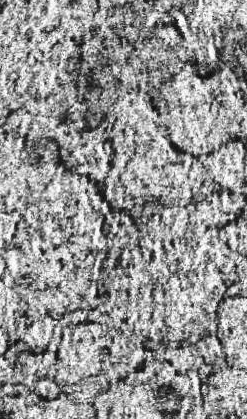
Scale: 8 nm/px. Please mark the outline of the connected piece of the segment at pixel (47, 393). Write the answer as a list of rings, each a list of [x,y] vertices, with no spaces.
[[[42,379],[36,387],[34,387],[34,393],[40,397],[40,399],[52,399],[60,393],[60,387],[54,379]]]

